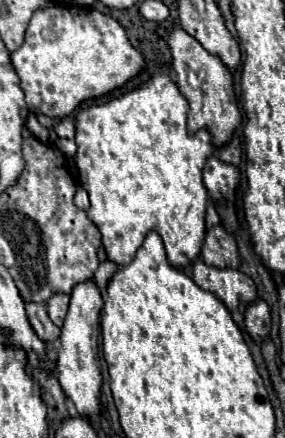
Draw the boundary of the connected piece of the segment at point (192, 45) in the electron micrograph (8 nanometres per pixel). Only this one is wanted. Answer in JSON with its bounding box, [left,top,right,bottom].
[168,29,242,145]

